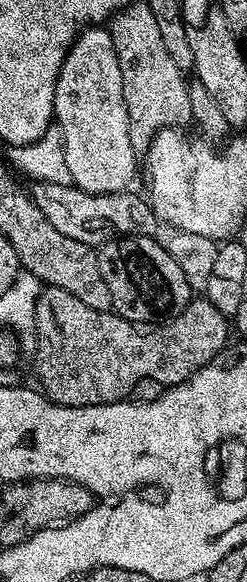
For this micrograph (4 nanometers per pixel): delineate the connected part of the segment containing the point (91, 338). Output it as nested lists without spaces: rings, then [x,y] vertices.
[[[46,286],[35,309],[32,330],[37,333],[37,379],[40,390],[48,395],[52,403],[64,407],[86,407],[120,403],[132,396],[133,386],[143,377],[155,377],[163,385],[187,381],[203,365],[207,365],[220,351],[224,351],[229,339],[230,320],[211,301],[204,297],[189,300],[187,309],[174,319],[150,326],[146,335],[141,335],[138,324],[127,321],[113,311],[91,309],[83,305],[79,297],[67,293],[67,289]]]

